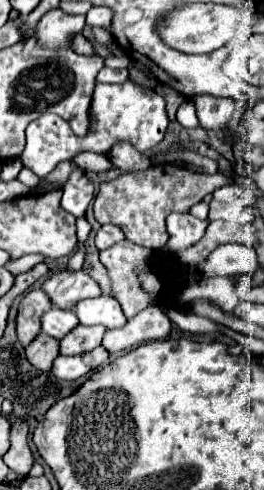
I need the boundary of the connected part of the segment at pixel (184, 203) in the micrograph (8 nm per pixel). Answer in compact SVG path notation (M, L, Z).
M155 164L147 170L129 172L115 180L103 182L99 188L99 194L95 196L93 212L99 224L115 224L123 230L127 240L145 248L159 250L169 240L165 218L171 212L189 212L193 204L201 202L207 194L211 194L213 190L225 184L231 184L231 182L221 172L209 176L201 172L191 172L177 164Z

